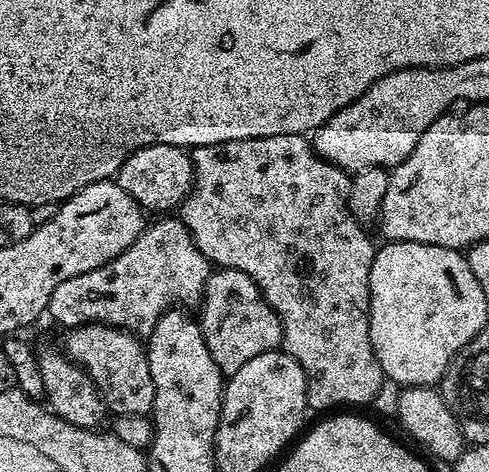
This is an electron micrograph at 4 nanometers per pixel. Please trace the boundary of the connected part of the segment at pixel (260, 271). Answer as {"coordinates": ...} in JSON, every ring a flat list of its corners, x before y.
{"coordinates":[[274,134,266,138,246,138,245,140,235,140,234,142,222,142,221,144,211,144,210,146,198,146,191,149,190,155,192,157,192,170,194,173,194,183,192,190,189,192,188,197,185,198,183,204,178,209,178,218,188,228,188,233,192,236,192,240,198,246,198,250,207,258,209,265,215,266,217,269,233,268,234,270,242,270,242,274,246,274,251,280,256,283,258,290,266,298,266,302,278,314,280,325,284,331,284,339,282,341,283,351,288,352,298,362,298,366,302,366,302,370,306,374,306,386,308,387,308,407,315,410,315,408,332,408,328,410,340,410,343,404,368,404,380,392,380,387,386,384,386,377,382,366,378,362,378,358,372,349,370,342,370,322,368,321,368,307,370,306,370,266,376,257,377,245,372,244,370,237,364,233,365,228,361,221,355,220,352,212,348,208,348,191,350,190,350,176,340,169,336,164,330,164,328,161,322,159,312,146,311,139,307,135,299,136,298,134]]}

